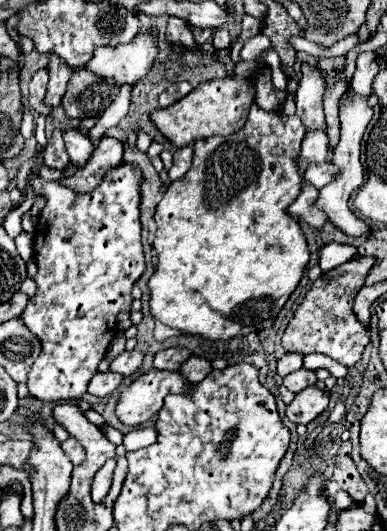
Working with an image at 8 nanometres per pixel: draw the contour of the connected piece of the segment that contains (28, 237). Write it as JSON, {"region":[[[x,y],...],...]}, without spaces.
{"region":[[[22,232],[22,234],[16,238],[18,252],[20,252],[26,260],[32,258],[32,244],[34,244],[34,238],[32,238],[32,234],[28,234],[28,232]]]}

